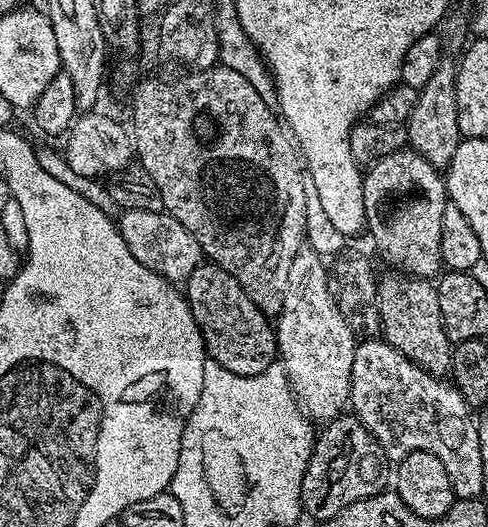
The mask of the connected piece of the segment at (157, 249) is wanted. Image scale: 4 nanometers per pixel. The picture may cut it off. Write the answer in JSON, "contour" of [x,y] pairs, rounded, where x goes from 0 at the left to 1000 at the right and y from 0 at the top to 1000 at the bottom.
{"contour":[[[256,397],[248,408],[242,427],[273,488],[289,503],[303,505],[350,537],[379,537],[402,505],[416,499],[418,480],[400,448],[348,404],[336,398],[320,402]]]}

